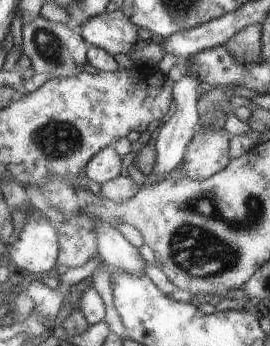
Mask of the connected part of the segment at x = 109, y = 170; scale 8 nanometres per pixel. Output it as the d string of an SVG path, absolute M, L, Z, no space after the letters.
M109 145L94 156L94 159L86 166L86 174L89 178L101 185L117 178L123 174L127 164L123 161L124 157L117 152L114 145Z

